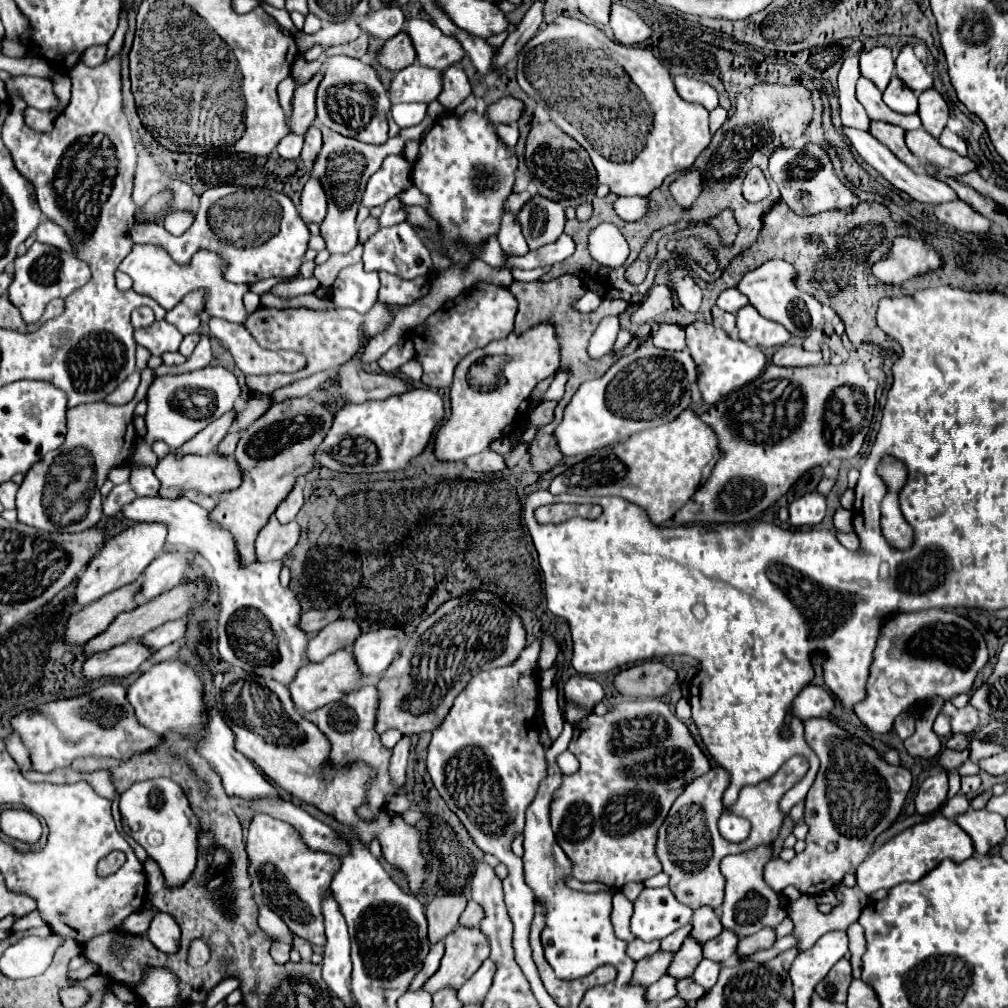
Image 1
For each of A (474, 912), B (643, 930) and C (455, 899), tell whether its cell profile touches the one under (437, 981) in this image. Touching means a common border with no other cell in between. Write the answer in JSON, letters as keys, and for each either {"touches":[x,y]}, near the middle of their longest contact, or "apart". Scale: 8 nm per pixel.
{"A":{"touches":[468,927]},"B":"apart","C":{"touches":[450,932]}}

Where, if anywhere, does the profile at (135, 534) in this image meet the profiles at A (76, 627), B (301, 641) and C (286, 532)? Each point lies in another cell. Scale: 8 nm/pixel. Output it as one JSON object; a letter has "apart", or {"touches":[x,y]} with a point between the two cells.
{"A":{"touches":[107,593]},"B":{"touches":[155,521]},"C":"apart"}

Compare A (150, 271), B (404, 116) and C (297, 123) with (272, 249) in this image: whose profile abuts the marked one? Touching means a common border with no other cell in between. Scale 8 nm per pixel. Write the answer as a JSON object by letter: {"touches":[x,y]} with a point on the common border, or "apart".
{"A":{"touches":[192,258]},"B":"apart","C":"apart"}

